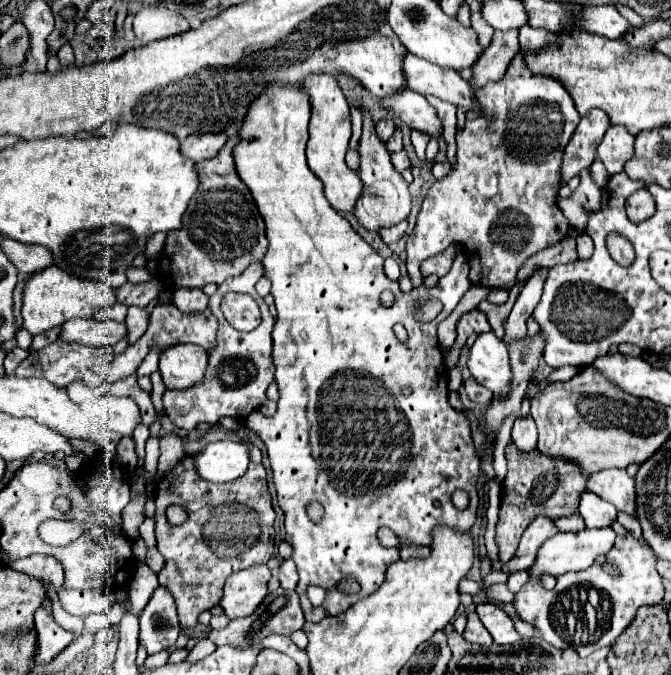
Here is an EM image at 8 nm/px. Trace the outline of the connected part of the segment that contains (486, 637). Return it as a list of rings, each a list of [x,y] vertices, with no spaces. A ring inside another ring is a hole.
[[[470,612],[468,614],[468,624],[466,624],[466,630],[464,630],[464,640],[468,642],[474,642],[474,644],[482,644],[482,646],[490,646],[492,644],[492,636],[490,632],[482,626],[480,618],[476,616],[476,612]]]

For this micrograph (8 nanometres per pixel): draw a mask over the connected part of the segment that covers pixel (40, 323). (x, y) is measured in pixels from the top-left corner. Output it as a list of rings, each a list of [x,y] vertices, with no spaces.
[[[48,266],[40,272],[34,272],[26,278],[24,290],[22,290],[22,318],[24,328],[36,336],[42,334],[54,326],[62,326],[66,320],[72,318],[92,318],[98,310],[108,308],[116,302],[116,292],[110,288],[110,284],[100,280],[82,280],[76,276],[70,276],[68,272]]]

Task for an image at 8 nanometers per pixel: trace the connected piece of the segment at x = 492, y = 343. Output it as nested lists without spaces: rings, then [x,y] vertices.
[[[492,330],[476,338],[468,354],[468,370],[482,386],[492,390],[494,396],[502,396],[504,392],[508,392],[512,378],[508,350],[506,344],[496,338]]]

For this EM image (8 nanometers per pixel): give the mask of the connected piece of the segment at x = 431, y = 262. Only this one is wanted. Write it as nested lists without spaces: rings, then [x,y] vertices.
[[[446,248],[444,252],[440,252],[440,254],[436,254],[436,256],[430,256],[428,260],[424,260],[422,262],[422,266],[420,266],[420,272],[422,272],[422,276],[426,278],[426,276],[430,276],[430,274],[436,274],[436,276],[444,276],[444,274],[448,274],[448,268],[452,266],[452,260],[456,258],[456,248]]]

